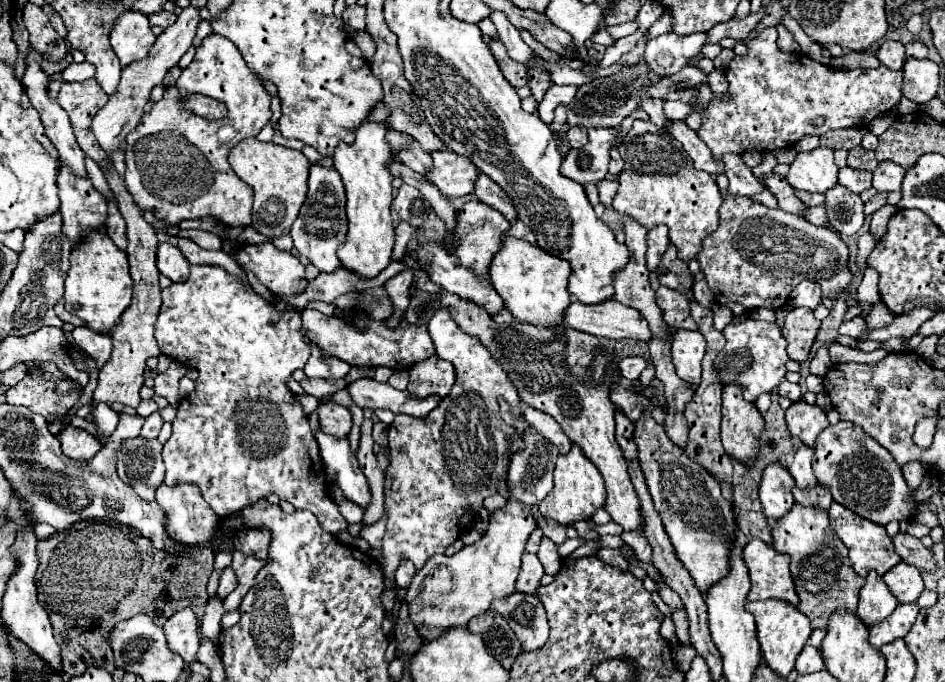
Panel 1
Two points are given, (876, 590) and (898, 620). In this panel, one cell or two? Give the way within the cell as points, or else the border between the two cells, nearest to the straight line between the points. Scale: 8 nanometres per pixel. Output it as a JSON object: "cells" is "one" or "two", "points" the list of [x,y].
{"cells":"two","points":[[869,627],[883,622],[894,612],[899,603]]}

